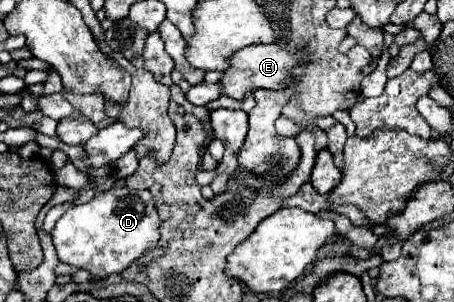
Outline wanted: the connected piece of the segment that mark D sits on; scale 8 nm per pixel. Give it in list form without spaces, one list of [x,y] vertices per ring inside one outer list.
[[[123,186],[123,188],[117,188],[117,190],[95,194],[95,198],[89,200],[87,204],[71,206],[57,220],[51,236],[53,236],[53,244],[55,244],[55,250],[57,250],[57,256],[59,256],[61,262],[77,266],[77,268],[85,268],[85,270],[91,272],[91,276],[107,278],[109,274],[123,272],[131,262],[139,260],[145,252],[159,246],[161,222],[163,220],[157,214],[151,192],[147,192],[147,190],[129,190],[127,186]]]

